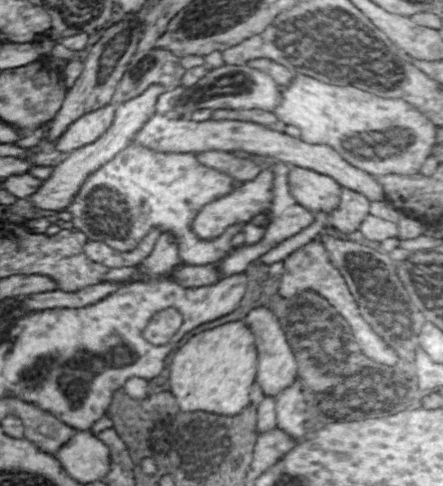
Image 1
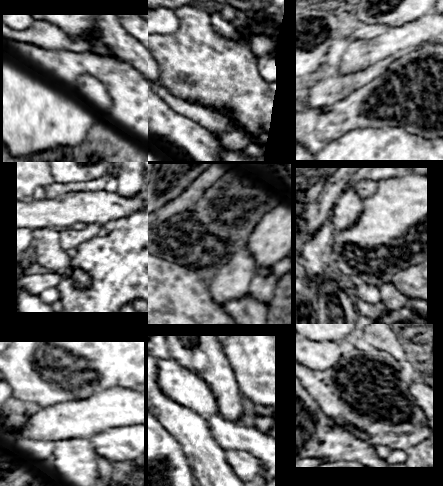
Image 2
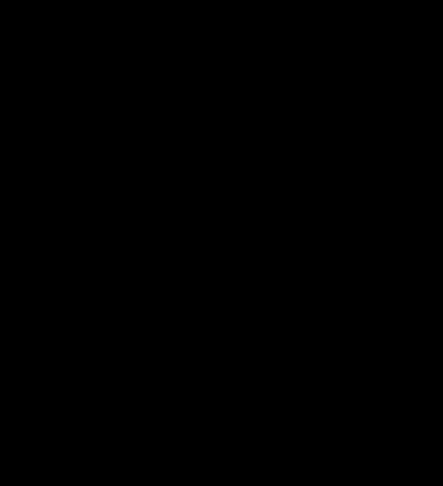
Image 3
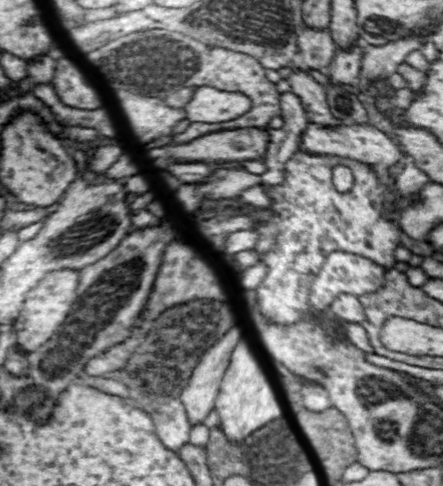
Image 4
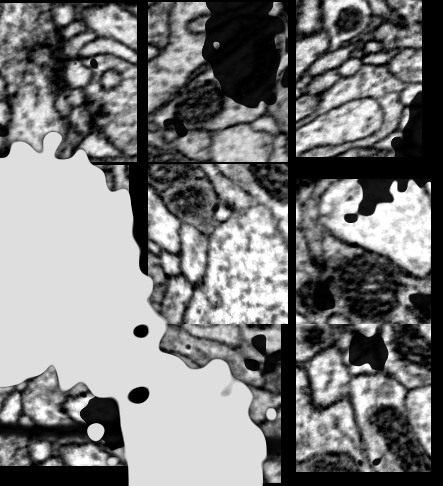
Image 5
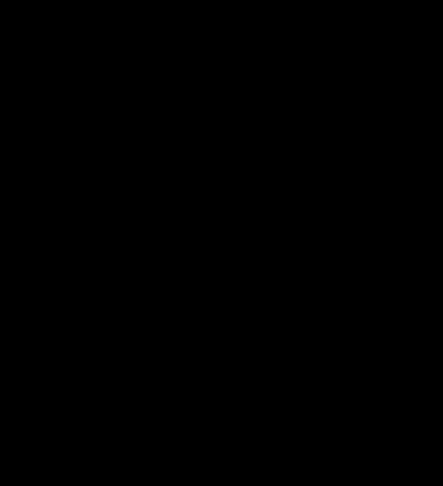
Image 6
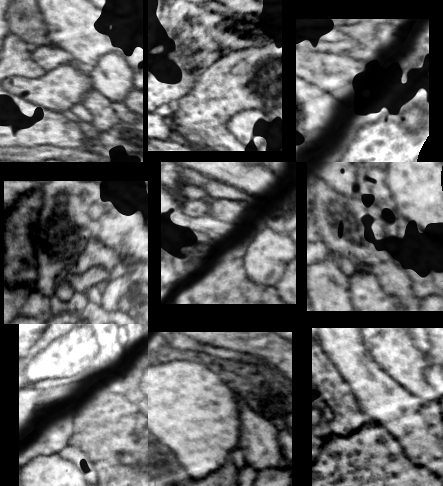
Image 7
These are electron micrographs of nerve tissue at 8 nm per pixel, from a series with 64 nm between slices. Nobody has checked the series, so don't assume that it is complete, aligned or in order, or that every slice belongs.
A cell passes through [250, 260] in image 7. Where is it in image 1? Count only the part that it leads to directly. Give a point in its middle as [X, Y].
[352, 207]

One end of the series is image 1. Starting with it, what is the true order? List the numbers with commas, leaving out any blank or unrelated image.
1, 2, 4, 5, 7

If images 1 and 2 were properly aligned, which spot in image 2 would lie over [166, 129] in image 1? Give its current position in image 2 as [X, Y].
[135, 200]

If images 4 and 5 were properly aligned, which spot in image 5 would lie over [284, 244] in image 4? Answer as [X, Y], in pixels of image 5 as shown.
[48, 79]

